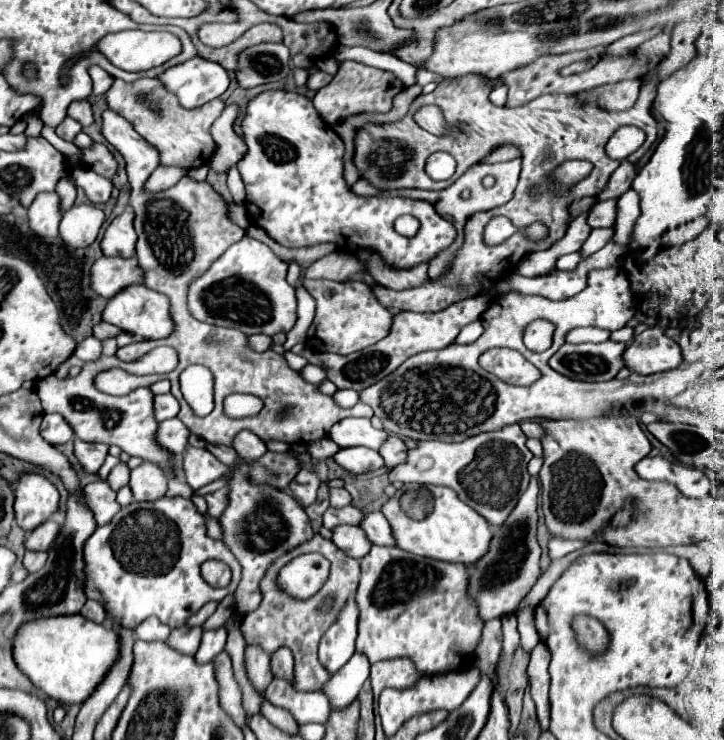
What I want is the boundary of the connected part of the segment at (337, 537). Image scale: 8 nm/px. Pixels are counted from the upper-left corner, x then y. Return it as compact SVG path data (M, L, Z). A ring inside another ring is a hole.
M336 526L332 530L332 542L342 550L346 552L348 556L352 558L364 558L364 554L368 554L368 546L372 546L364 534L364 530L360 532L358 526Z

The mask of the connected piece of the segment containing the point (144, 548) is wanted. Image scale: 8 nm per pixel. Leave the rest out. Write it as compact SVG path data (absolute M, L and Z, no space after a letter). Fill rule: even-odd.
M158 498L152 502L132 502L122 508L106 526L98 526L94 534L84 544L84 562L86 562L86 596L104 602L106 610L126 628L136 628L142 620L156 616L162 624L170 628L184 626L186 618L192 616L208 602L222 602L232 594L240 582L240 564L232 558L232 552L224 546L222 540L212 540L206 536L204 518L186 498ZM206 560L220 560L230 566L232 580L226 588L212 588L200 574L200 566Z

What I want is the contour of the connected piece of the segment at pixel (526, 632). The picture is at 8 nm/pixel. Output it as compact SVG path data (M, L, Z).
M532 608L522 610L522 614L518 616L518 632L520 632L520 646L524 652L532 652L532 648L540 642L536 628L532 626Z

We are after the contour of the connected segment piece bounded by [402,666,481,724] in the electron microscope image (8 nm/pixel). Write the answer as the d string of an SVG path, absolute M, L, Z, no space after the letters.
M471 668L451 672L443 676L424 676L414 688L406 690L406 700L402 708L402 724L414 714L428 710L456 710L478 686L480 671Z

